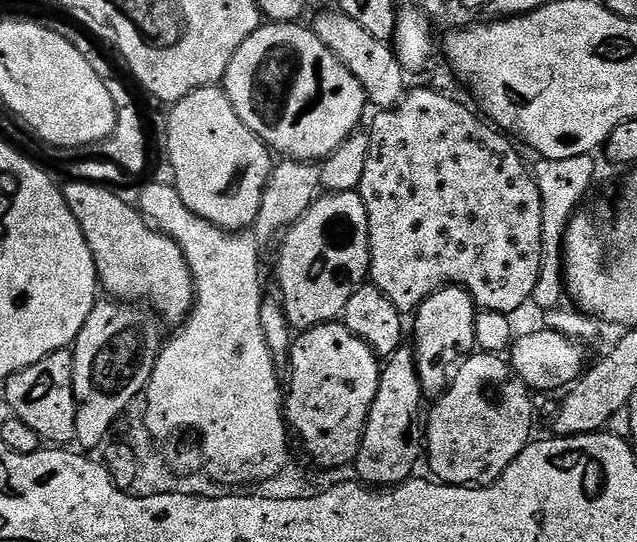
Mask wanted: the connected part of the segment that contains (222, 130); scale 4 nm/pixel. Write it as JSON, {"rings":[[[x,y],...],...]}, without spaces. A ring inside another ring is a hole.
{"rings":[[[219,86],[203,87],[190,93],[185,99],[171,104],[168,115],[168,159],[172,162],[172,175],[176,192],[186,201],[198,217],[210,221],[224,231],[243,232],[251,228],[258,217],[262,205],[264,187],[272,176],[273,152],[234,113],[228,95]]]}

